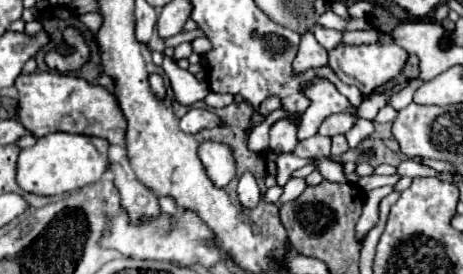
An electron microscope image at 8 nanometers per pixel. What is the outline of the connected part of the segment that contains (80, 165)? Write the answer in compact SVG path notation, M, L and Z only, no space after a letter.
M55 132L39 138L31 148L21 150L17 160L17 184L31 194L53 196L73 192L85 184L97 182L109 168L109 142L95 136Z

